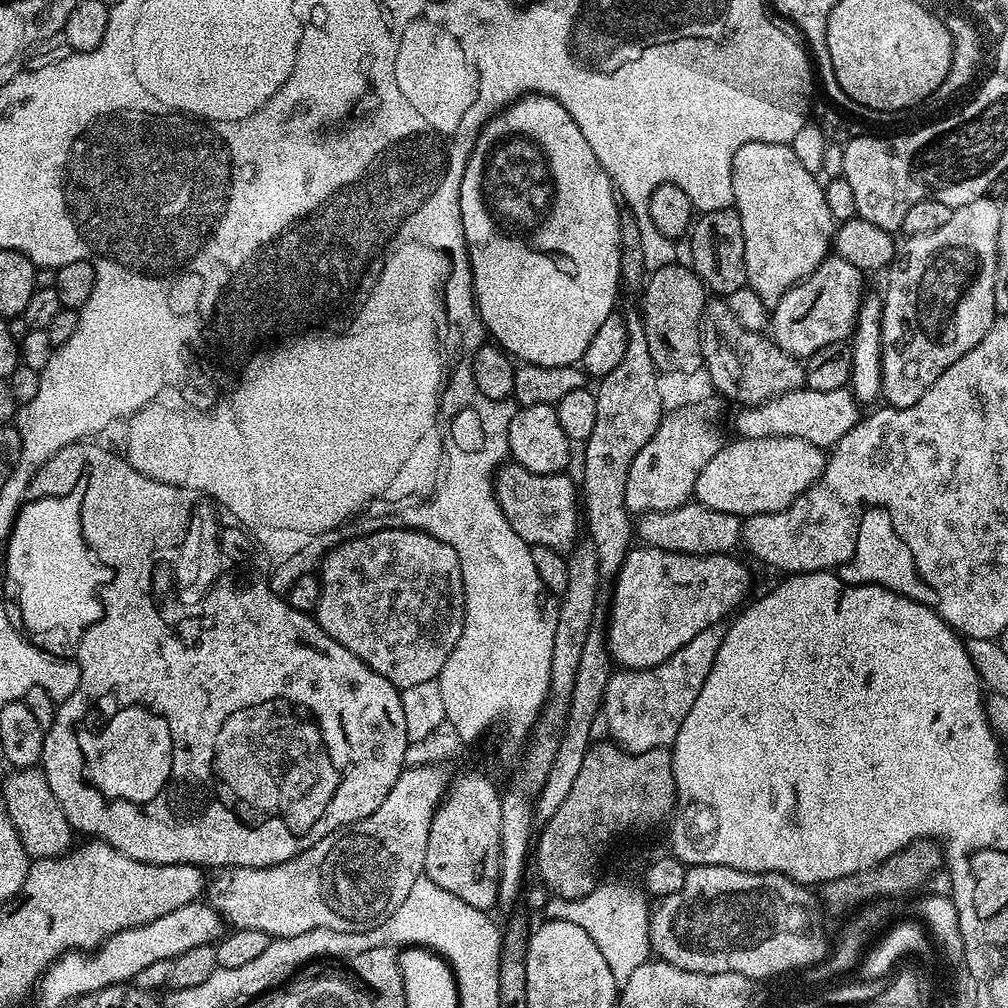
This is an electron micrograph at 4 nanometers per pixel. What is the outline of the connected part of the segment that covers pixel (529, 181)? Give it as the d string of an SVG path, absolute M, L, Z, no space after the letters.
M529 94L521 96L503 112L492 116L480 129L474 142L474 150L466 162L466 170L462 174L460 187L460 221L464 245L468 248L468 257L472 267L472 289L476 295L476 308L480 312L480 320L484 323L487 335L509 357L526 364L538 366L576 366L586 354L586 346L590 346L590 338L606 322L606 318L614 315L612 308L616 304L616 291L622 288L619 270L619 214L621 209L616 206L618 196L614 191L612 179L606 170L594 158L594 150L590 150L590 142L582 130L566 114L566 108L552 96Z

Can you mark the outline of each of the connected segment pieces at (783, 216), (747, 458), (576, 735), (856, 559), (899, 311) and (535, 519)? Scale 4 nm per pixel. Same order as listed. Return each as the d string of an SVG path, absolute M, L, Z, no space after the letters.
M746 142L746 146L738 146L738 154L734 154L732 163L732 185L734 186L734 198L732 199L736 212L742 218L742 242L746 242L746 278L747 287L758 294L764 303L774 306L795 284L805 280L824 261L825 256L829 255L832 248L832 237L834 235L834 221L830 214L830 206L826 206L824 197L824 184L819 180L817 173L806 170L804 161L798 158L796 149L791 144L767 144L766 142Z
M771 436L770 438L733 439L733 444L725 443L702 466L698 474L698 482L694 489L695 503L706 506L710 510L729 512L741 518L747 518L759 512L777 512L786 510L803 492L824 473L825 449L814 446L802 438L793 436Z
M593 622L589 628L589 634L586 636L582 656L579 659L577 677L574 678L573 697L570 698L569 714L558 745L558 754L555 755L550 770L547 772L544 786L534 802L532 819L535 829L544 828L546 822L550 822L551 818L554 818L558 806L562 806L563 799L570 794L570 789L574 786L579 767L582 766L582 758L586 758L588 749L593 743L592 727L598 724L598 715L604 705L606 682L612 677L613 671L614 664L608 654L605 625Z
M866 504L852 530L852 552L836 569L844 584L878 584L928 607L935 607L937 594L919 576L910 548L895 532L890 511L885 506Z
M979 196L974 202L966 202L966 206L953 208L949 220L939 230L934 230L930 234L904 236L899 241L896 256L892 259L892 263L886 272L888 285L885 286L884 292L882 291L884 309L880 323L882 326L882 390L880 394L887 407L905 408L906 406L914 406L914 402L918 402L918 398L922 398L922 394L926 394L926 390L930 390L930 386L934 386L934 382L938 382L938 378L947 368L954 366L954 362L958 362L958 358L962 358L962 354L974 350L974 346L978 346L978 342L982 342L982 338L986 338L986 334L995 324L998 315L996 306L996 251L998 250L1001 211L1001 205L996 205L992 198Z
M515 462L501 463L494 477L496 501L500 515L514 526L514 534L529 546L541 544L555 552L568 554L576 547L576 512L578 516L578 484L564 472L538 474Z

